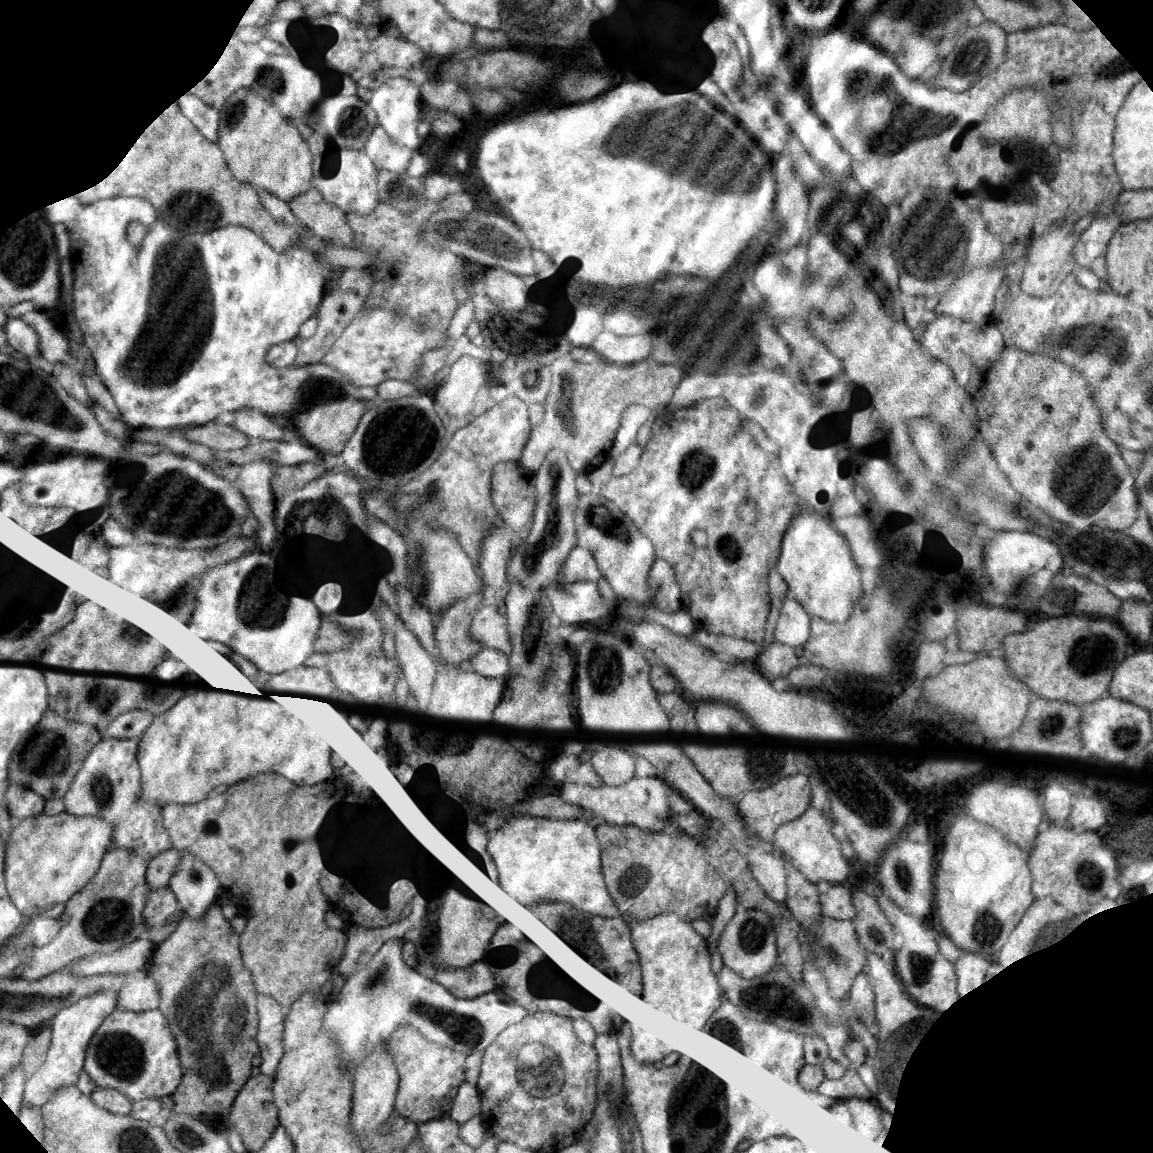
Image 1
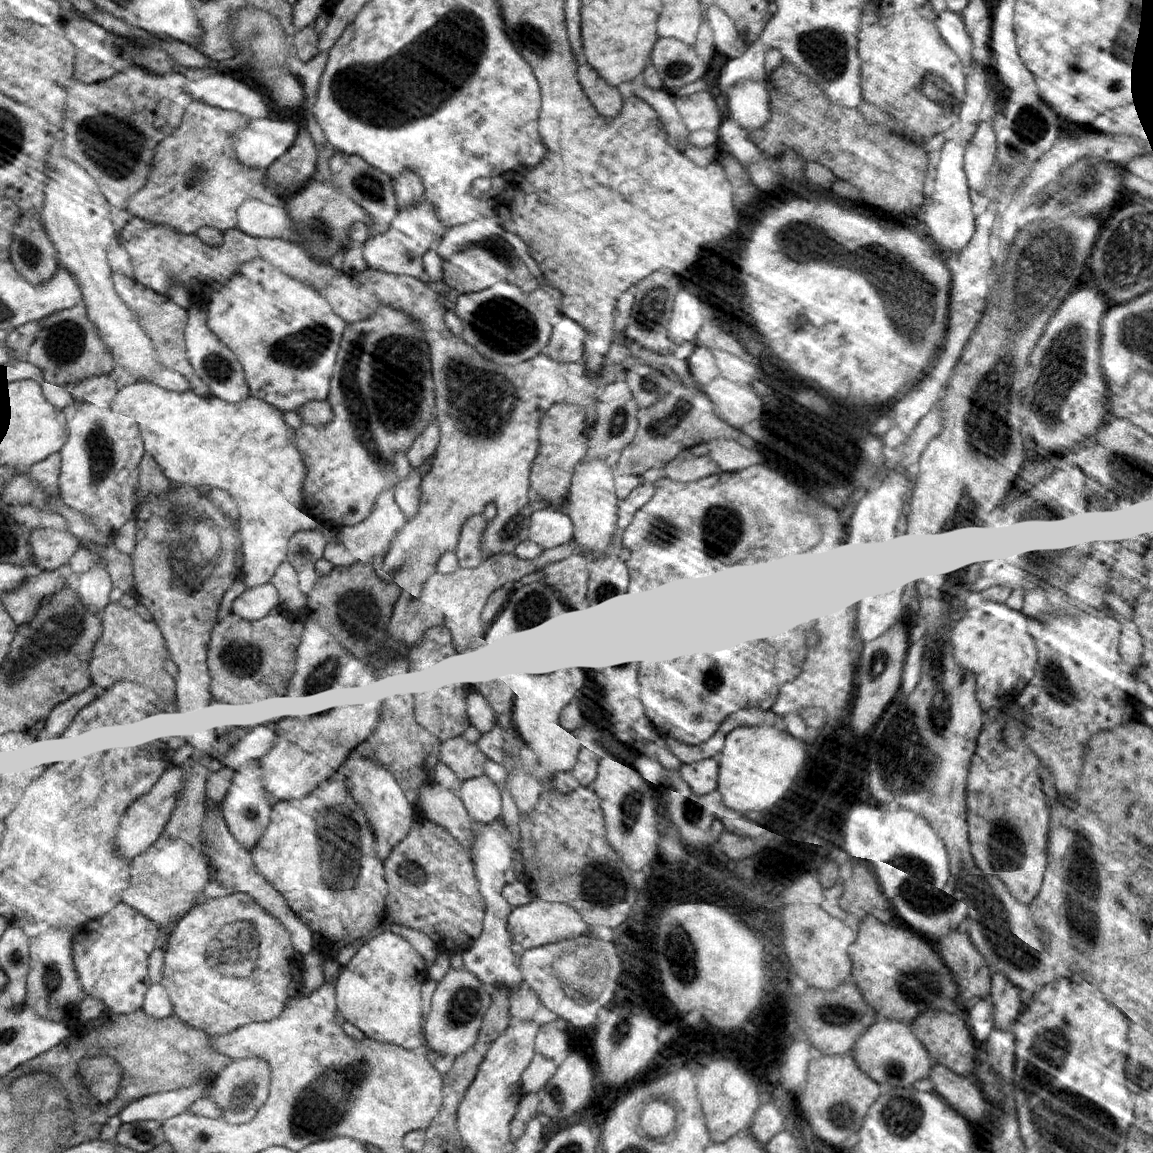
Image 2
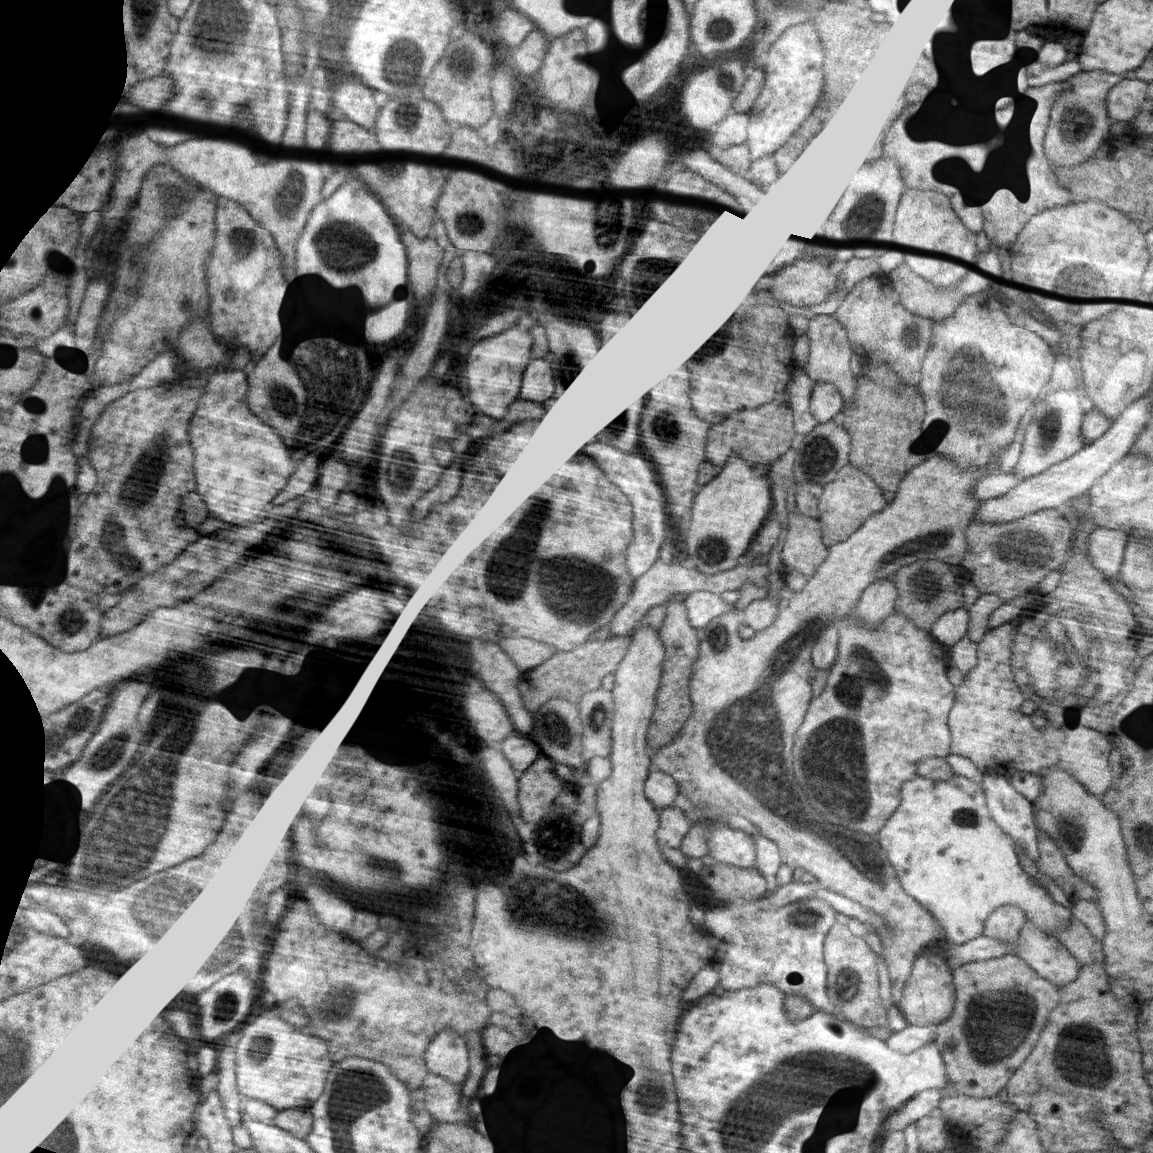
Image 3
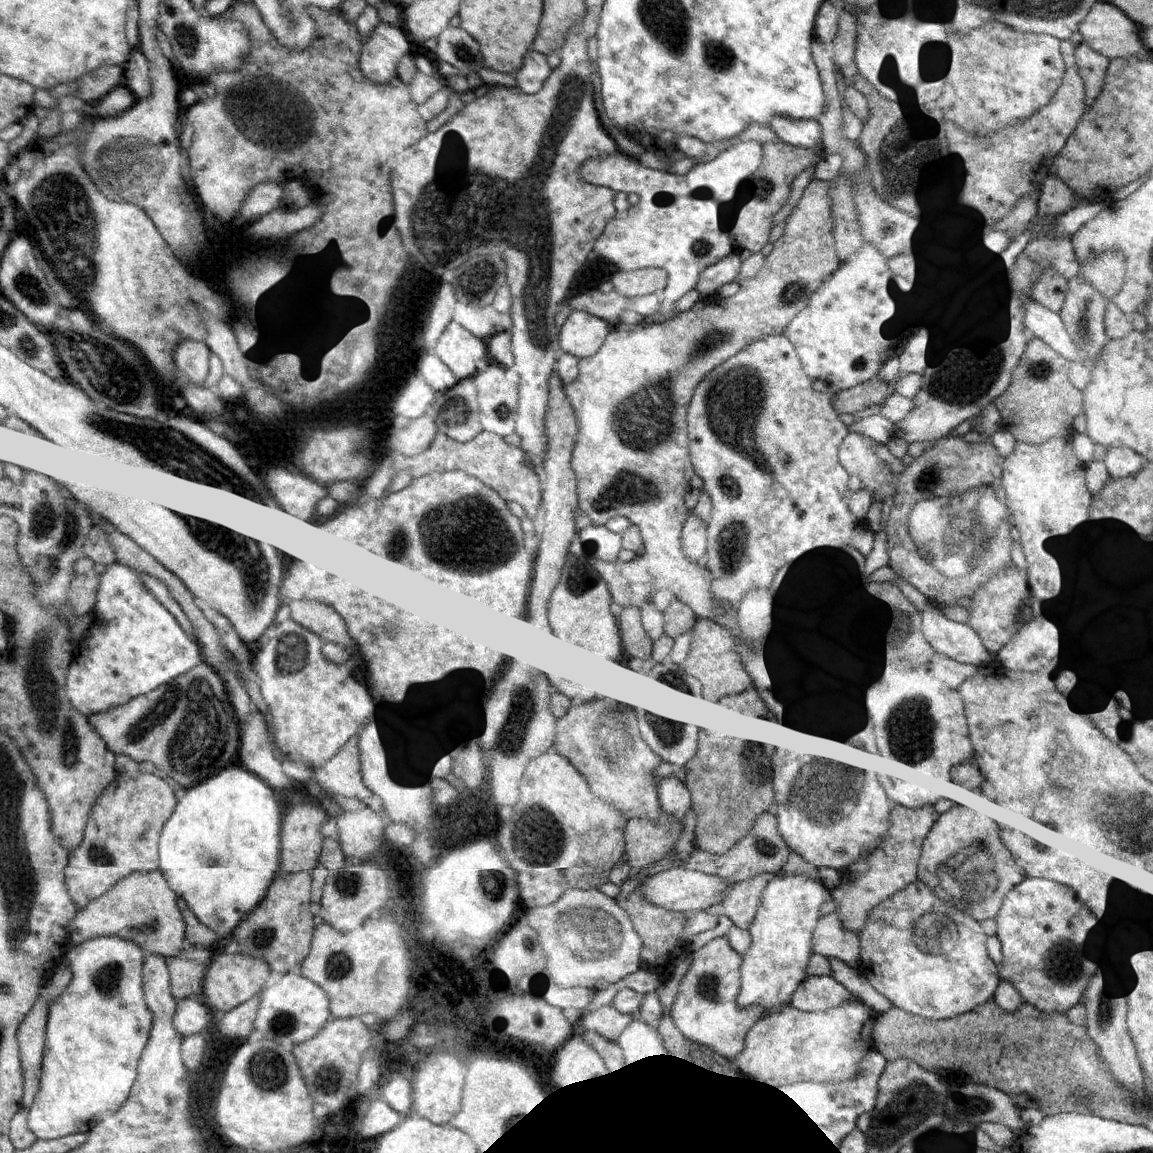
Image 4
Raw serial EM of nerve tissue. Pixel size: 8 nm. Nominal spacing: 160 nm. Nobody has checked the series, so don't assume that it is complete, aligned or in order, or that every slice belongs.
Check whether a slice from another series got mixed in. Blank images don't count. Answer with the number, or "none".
none

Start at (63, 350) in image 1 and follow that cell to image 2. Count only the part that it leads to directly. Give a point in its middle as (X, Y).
(305, 9)

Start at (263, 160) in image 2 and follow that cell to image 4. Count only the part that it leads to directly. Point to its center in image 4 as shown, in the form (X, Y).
(806, 132)

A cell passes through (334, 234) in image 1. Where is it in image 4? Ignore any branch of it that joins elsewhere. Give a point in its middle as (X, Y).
(534, 68)

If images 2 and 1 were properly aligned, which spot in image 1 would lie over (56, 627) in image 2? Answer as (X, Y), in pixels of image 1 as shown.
(205, 979)

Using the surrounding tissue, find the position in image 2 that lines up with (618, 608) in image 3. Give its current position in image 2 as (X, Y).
(618, 518)

